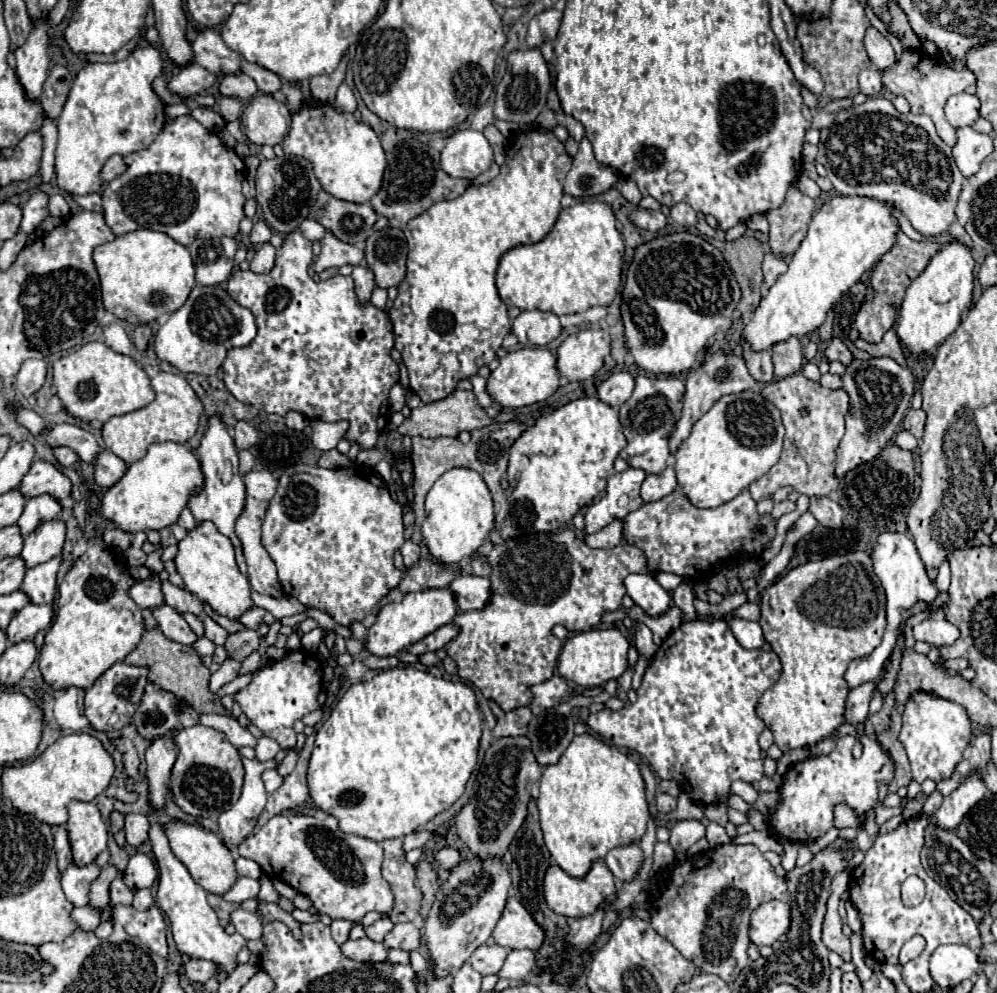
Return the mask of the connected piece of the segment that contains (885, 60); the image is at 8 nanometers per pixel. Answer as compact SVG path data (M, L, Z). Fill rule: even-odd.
M873 26L867 28L865 32L865 50L867 50L867 56L871 58L871 62L879 68L879 70L885 70L889 66L893 66L895 62L895 52L893 52L893 46L889 44L889 40Z

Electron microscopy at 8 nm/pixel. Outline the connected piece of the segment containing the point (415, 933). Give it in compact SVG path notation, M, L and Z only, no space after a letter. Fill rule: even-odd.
M401 922L401 924L395 924L393 930L385 936L383 940L383 946L385 948L401 948L405 952L411 952L415 948L419 948L419 928L411 922Z

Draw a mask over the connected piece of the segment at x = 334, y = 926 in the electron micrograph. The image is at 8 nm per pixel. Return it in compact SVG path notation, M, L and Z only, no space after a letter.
M333 920L331 922L331 934L337 944L343 944L349 938L349 930L353 928L351 920Z

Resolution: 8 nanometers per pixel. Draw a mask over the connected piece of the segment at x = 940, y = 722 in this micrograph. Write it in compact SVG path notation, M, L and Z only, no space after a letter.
M913 692L903 710L903 726L899 732L899 742L903 744L911 774L915 782L923 782L927 778L941 782L951 778L951 772L963 758L963 750L971 740L971 720L967 710L951 700L943 700L931 692Z

